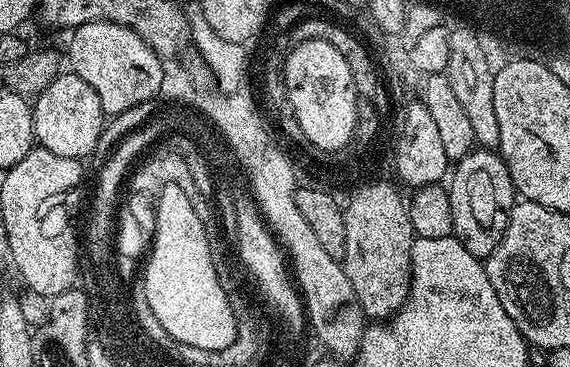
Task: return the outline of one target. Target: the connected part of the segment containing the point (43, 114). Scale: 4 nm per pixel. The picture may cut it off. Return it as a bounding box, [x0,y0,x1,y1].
[32,71,106,159]

